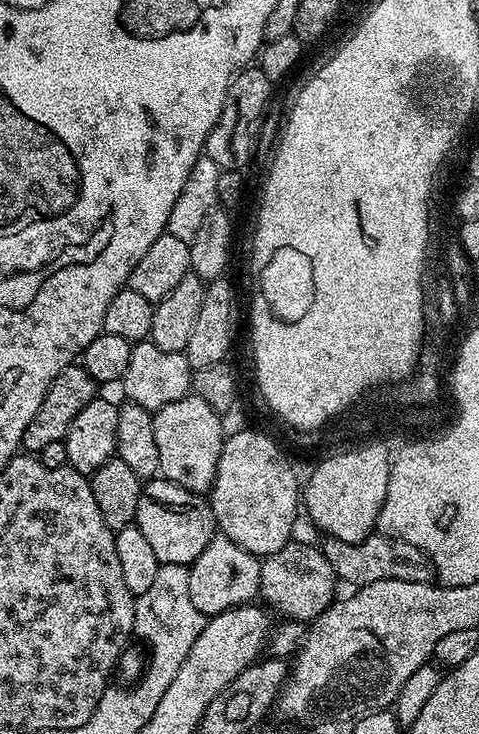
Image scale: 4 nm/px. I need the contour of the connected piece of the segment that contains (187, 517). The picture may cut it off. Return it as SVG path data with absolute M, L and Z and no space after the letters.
M153 478L141 487L134 523L142 530L161 564L191 566L218 532L212 505L201 493L191 492L163 478Z

